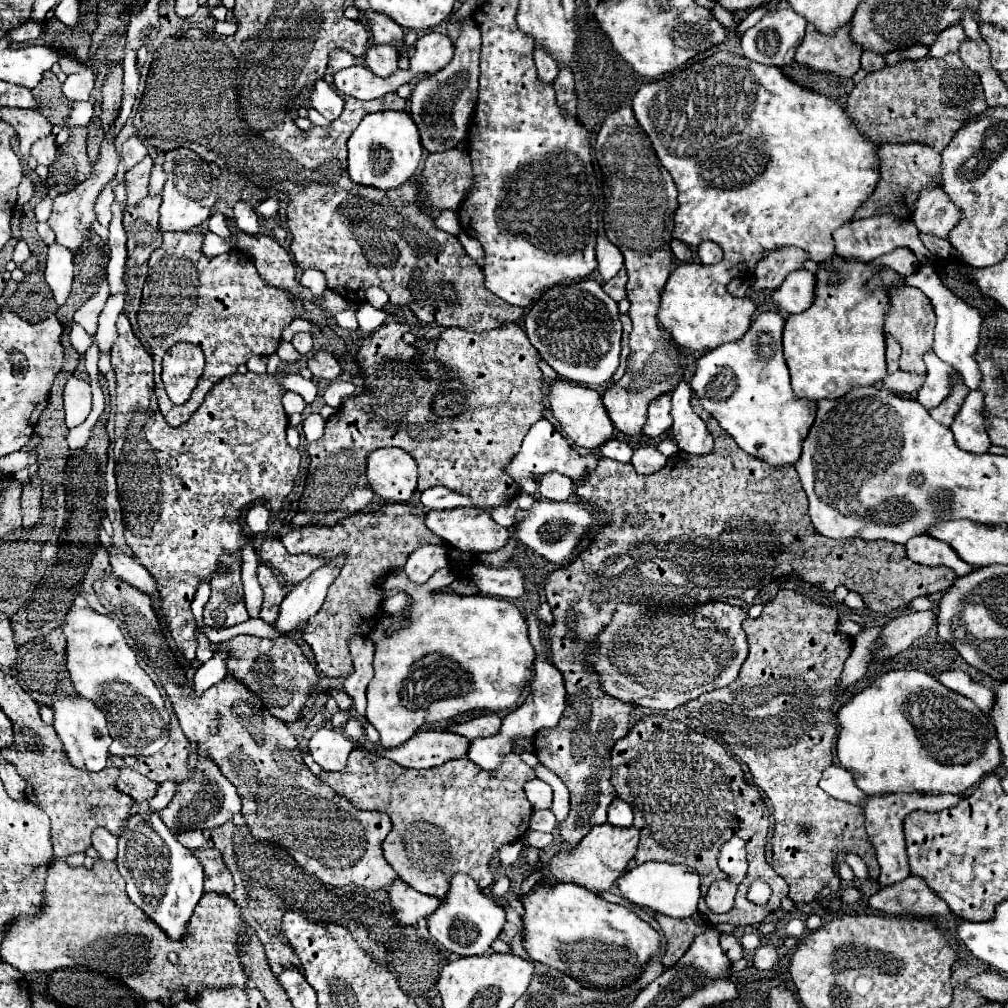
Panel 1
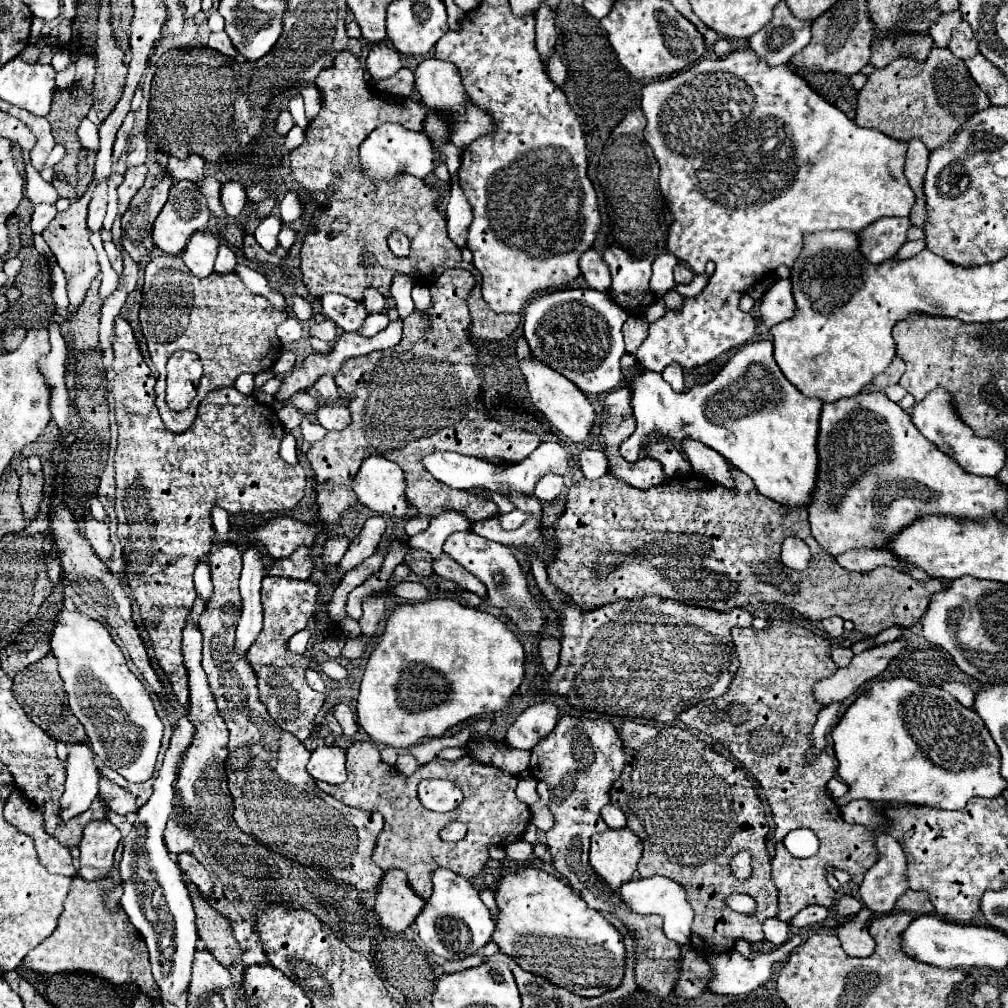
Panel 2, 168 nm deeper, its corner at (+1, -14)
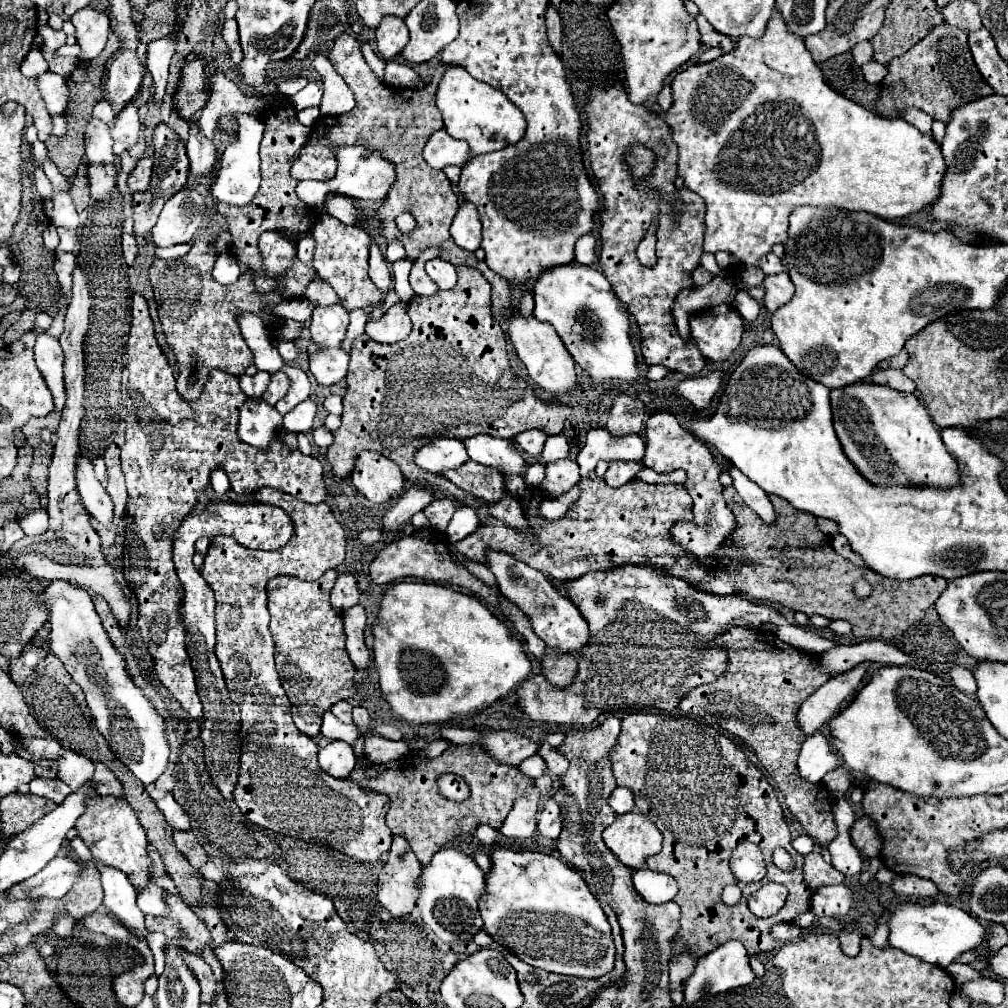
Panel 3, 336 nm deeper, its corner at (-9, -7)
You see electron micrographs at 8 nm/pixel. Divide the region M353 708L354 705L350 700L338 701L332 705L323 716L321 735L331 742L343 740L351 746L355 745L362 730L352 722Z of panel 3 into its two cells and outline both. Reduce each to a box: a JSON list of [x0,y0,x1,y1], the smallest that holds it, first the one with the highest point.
[[330,700,354,724],[320,710,361,745]]

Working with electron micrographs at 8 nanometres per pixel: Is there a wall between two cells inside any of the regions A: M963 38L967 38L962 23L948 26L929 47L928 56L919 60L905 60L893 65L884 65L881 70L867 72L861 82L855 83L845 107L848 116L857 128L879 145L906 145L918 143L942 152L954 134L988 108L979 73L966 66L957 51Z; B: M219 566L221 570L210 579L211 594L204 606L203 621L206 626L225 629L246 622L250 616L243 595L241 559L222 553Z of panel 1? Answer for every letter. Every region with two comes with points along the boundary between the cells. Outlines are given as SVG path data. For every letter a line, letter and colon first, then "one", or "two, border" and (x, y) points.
A: two, border (956, 53), (948, 52), (938, 57), (928, 56)
B: one

